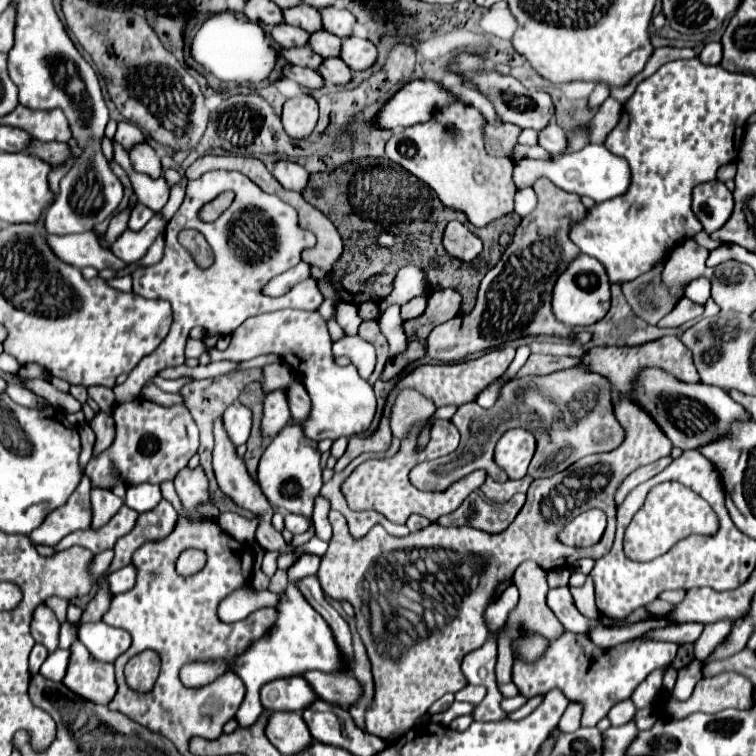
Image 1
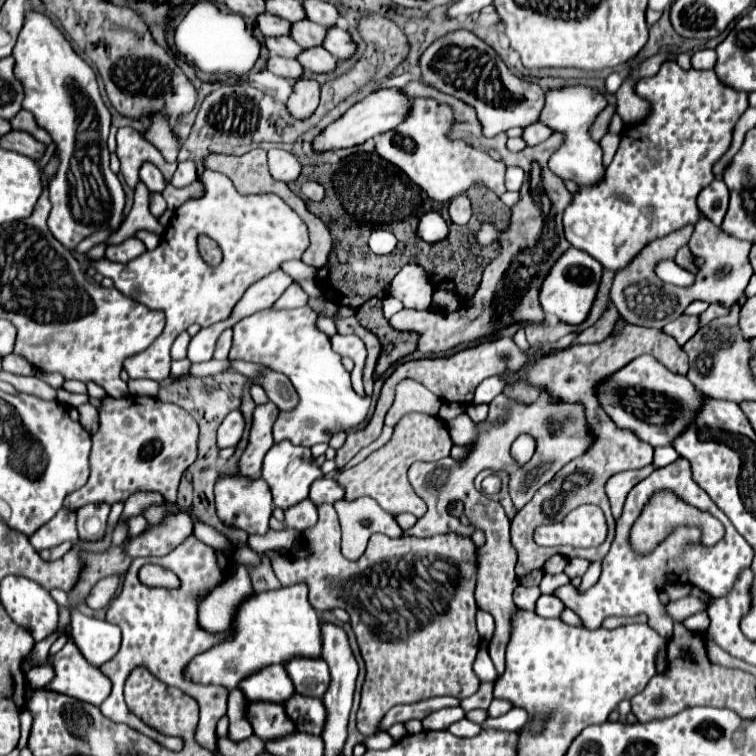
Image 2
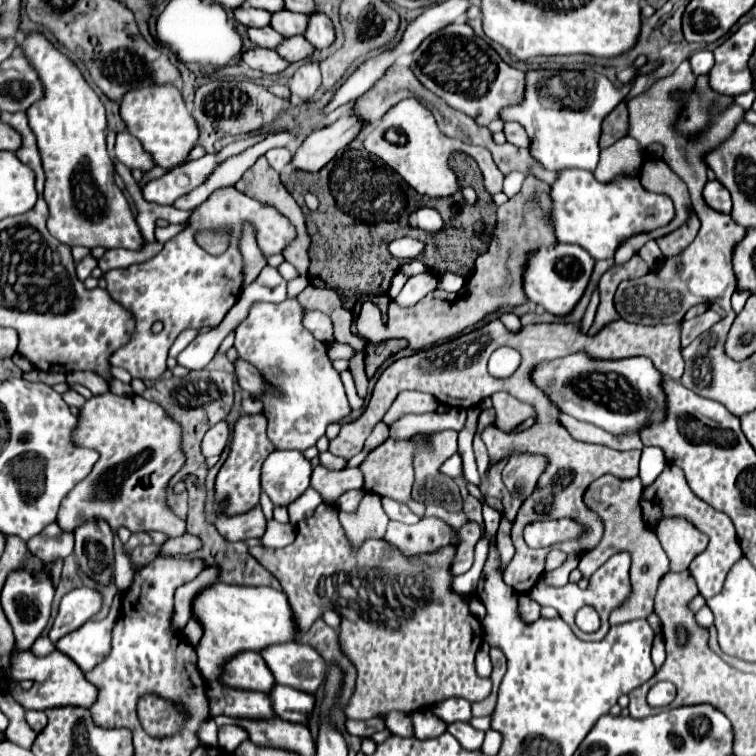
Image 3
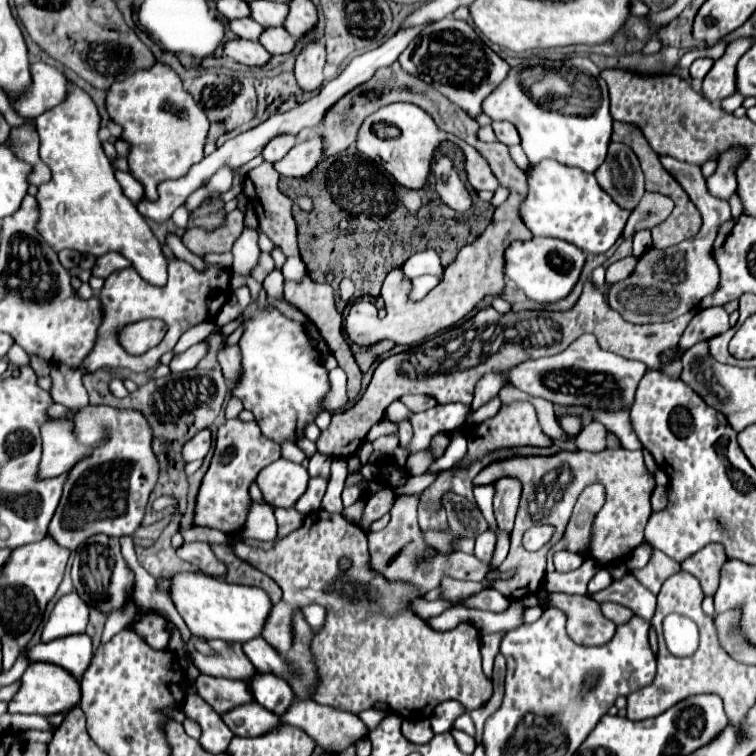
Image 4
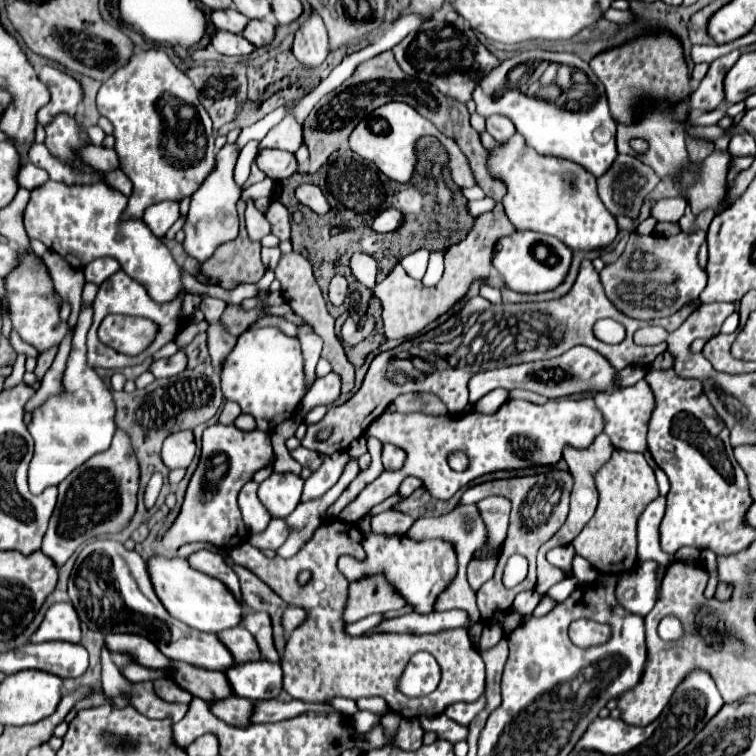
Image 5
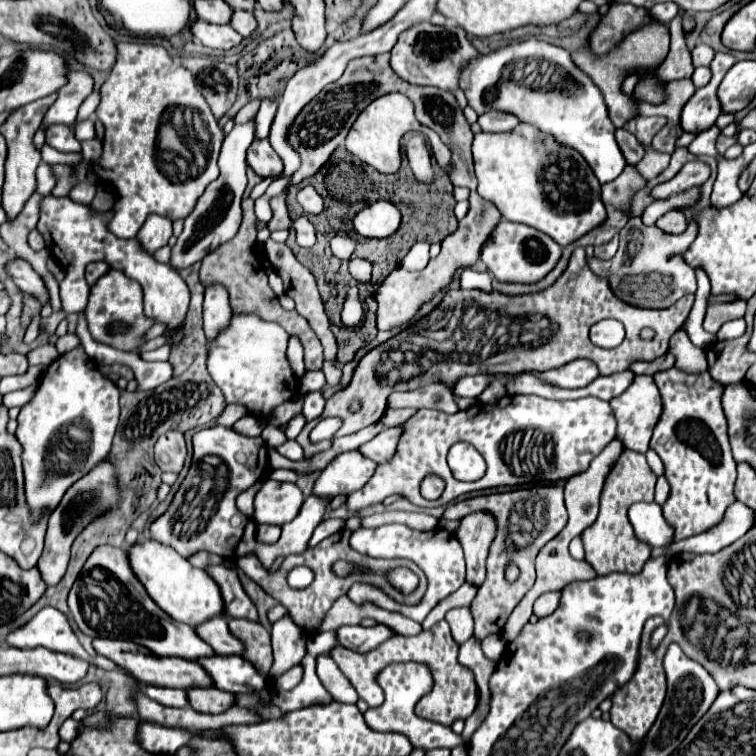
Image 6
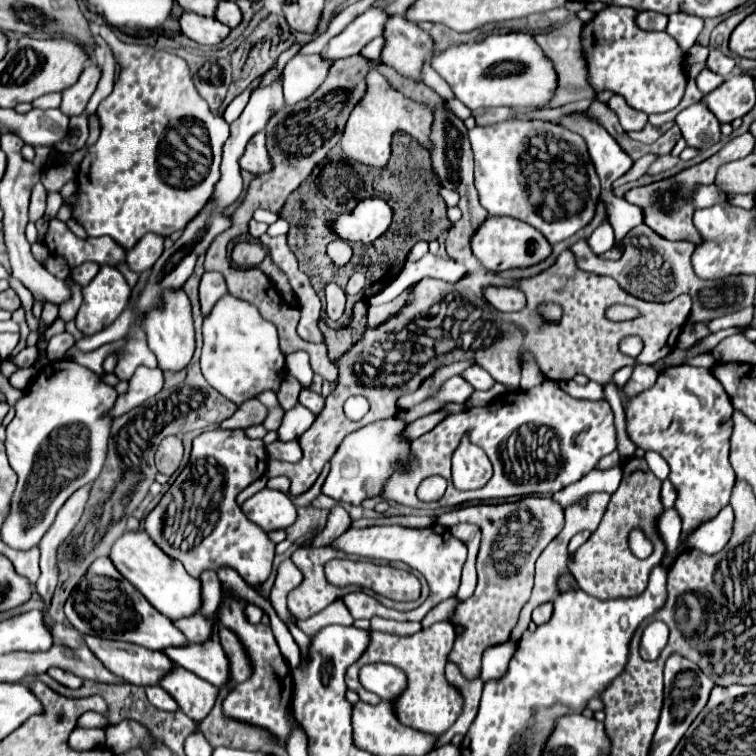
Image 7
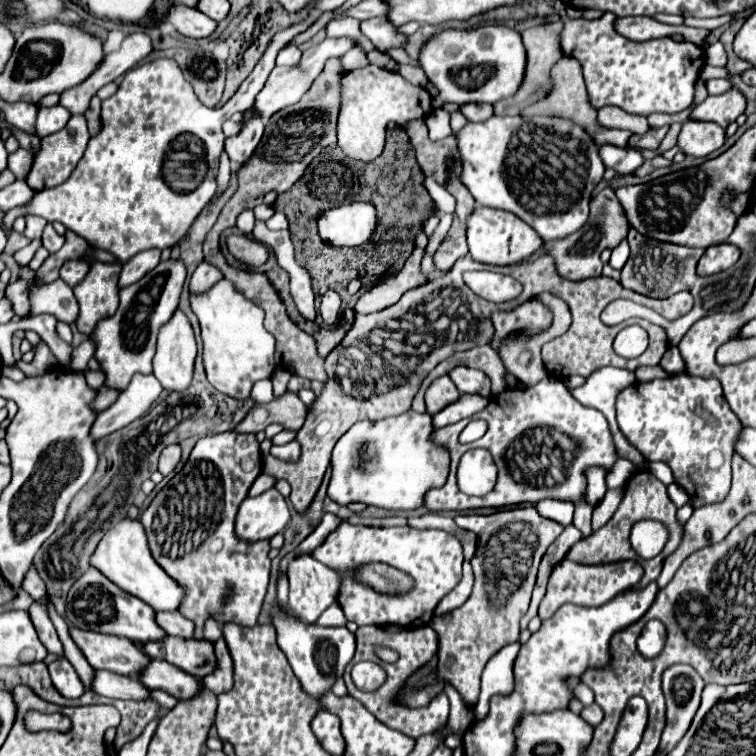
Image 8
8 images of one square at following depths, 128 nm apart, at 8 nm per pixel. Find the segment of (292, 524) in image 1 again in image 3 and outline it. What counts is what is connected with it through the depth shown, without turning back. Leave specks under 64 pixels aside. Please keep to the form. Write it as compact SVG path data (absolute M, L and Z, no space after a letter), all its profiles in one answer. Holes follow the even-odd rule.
M308 488L308 492L304 492L298 500L294 500L288 506L288 514L290 514L290 522L296 526L300 520L306 520L308 516L312 516L312 512L316 510L316 506L322 502L322 496L316 494L316 490Z

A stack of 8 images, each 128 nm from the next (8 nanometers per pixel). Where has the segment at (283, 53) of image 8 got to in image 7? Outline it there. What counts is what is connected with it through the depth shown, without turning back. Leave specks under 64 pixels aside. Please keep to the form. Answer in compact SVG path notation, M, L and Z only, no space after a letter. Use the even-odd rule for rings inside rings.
M322 54L294 56L284 68L284 100L286 104L298 104L310 98L320 84L328 78L328 68L334 60L324 60Z

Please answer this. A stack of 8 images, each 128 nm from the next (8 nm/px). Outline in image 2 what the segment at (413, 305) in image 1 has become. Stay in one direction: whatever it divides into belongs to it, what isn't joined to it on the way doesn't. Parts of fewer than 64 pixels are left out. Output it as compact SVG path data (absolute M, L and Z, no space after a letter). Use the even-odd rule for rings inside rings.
M418 82L404 86L404 92L414 98L424 96L424 98L436 98L438 102L448 102L456 114L454 138L456 136L464 138L474 148L488 152L496 160L504 160L508 166L524 168L526 180L524 180L524 186L520 188L522 200L512 208L510 228L506 232L498 234L500 242L502 242L502 254L486 266L480 288L474 294L474 298L470 298L466 302L466 308L464 308L464 300L462 300L462 306L454 312L454 316L440 314L434 310L402 308L398 314L394 314L390 318L389 323L392 324L392 328L402 330L402 332L404 330L416 332L420 336L418 350L424 352L426 356L438 356L440 352L452 350L460 344L474 344L480 338L494 338L502 328L508 328L512 324L544 322L544 310L540 308L540 300L538 300L540 284L546 280L548 272L552 270L552 264L556 264L556 260L570 248L568 240L564 238L564 230L562 230L562 212L572 202L572 192L568 192L564 182L548 170L548 158L564 142L564 136L552 134L550 140L546 140L538 146L526 148L524 152L512 154L512 152L508 152L508 148L504 144L504 140L506 143L508 140L507 134L506 136L500 134L496 138L486 138L482 134L480 120L476 116L476 110L470 104L462 104L462 100L456 100L454 96L442 94L434 88L422 86ZM536 176L542 176L540 186L536 186ZM544 200L548 204L546 210L544 210Z

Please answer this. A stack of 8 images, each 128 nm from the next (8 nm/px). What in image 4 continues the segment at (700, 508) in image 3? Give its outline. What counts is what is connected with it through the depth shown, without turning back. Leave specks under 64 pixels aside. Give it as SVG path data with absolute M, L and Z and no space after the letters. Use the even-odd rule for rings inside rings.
M708 544L700 552L687 558L681 563L681 569L686 572L694 572L702 592L706 596L714 596L720 580L720 570L728 562L728 556L724 552L722 544Z

